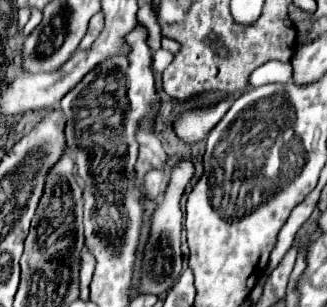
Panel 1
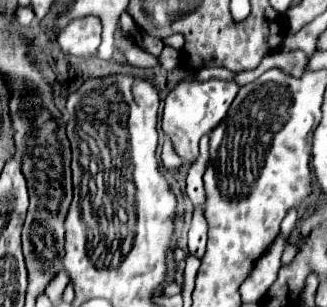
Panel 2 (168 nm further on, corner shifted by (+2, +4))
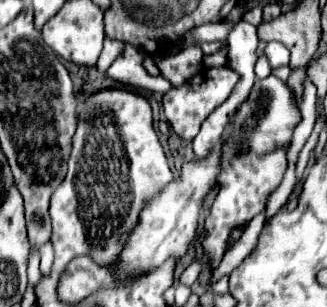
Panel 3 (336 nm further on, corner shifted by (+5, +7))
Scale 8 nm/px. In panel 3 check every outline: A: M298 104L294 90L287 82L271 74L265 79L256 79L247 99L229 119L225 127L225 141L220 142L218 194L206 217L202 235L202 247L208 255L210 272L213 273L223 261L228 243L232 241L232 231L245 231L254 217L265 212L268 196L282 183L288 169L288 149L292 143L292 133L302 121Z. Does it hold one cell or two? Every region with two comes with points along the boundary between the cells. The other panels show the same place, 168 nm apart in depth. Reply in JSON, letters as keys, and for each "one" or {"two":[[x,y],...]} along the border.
{"A":"one"}

